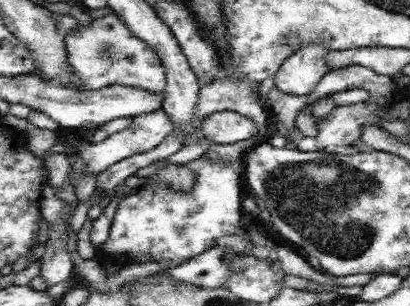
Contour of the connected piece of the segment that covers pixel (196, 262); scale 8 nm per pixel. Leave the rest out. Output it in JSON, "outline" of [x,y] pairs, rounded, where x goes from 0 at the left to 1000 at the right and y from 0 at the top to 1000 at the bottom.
{"outline":[[[517,804],[493,830],[466,840],[444,863],[417,879],[434,915],[454,915],[468,928],[498,928],[502,941],[546,931],[546,908],[556,902],[546,827],[556,810]]]}

